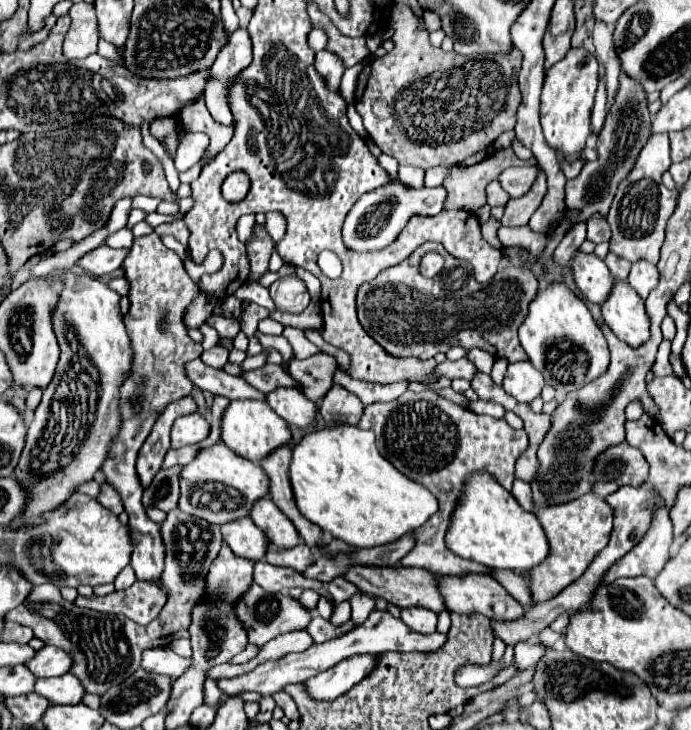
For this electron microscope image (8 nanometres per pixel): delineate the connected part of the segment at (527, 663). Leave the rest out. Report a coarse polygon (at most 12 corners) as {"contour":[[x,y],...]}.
{"contour":[[533,641],[517,643],[517,671],[533,667],[545,649]]}

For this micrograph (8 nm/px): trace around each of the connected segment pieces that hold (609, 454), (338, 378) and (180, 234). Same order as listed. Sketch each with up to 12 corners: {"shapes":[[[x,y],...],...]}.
{"shapes":[[[629,443],[593,465],[593,493],[607,497],[647,481],[647,461]],[[337,371],[335,383],[353,391],[365,405],[395,401],[409,381],[375,385]],[[183,219],[155,227],[157,235],[173,235],[181,243],[189,241]]]}

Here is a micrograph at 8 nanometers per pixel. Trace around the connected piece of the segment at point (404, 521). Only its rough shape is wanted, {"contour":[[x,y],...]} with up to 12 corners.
{"contour":[[335,425],[293,447],[299,511],[359,549],[421,527],[437,499]]}

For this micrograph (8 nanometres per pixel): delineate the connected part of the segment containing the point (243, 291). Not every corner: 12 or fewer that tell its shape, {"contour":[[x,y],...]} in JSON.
{"contour":[[255,281],[243,283],[234,296],[276,309],[269,289]]}

